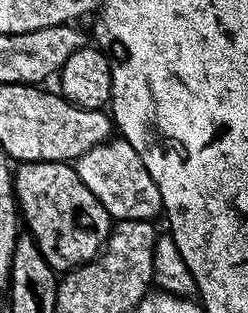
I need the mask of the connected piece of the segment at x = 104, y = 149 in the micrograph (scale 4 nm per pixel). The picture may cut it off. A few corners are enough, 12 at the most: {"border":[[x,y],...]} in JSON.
{"border":[[110,137],[75,161],[114,220],[156,220],[159,185],[128,141]]}

